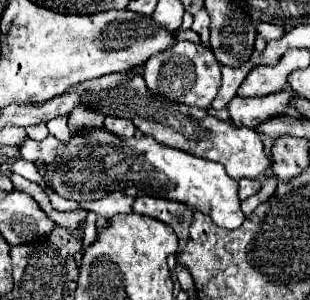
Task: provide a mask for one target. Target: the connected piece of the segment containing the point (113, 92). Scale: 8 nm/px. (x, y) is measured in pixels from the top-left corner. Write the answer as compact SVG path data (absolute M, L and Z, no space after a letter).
M139 71L103 75L93 81L75 85L71 87L71 91L81 91L79 101L105 117L111 115L111 117L123 117L123 119L133 121L135 127L143 135L153 137L157 143L165 147L173 147L173 149L191 153L195 157L221 163L227 175L235 181L245 179L245 177L257 179L269 167L269 157L265 155L261 137L255 129L235 127L231 121L221 121L209 115L205 109L167 101L149 91Z

